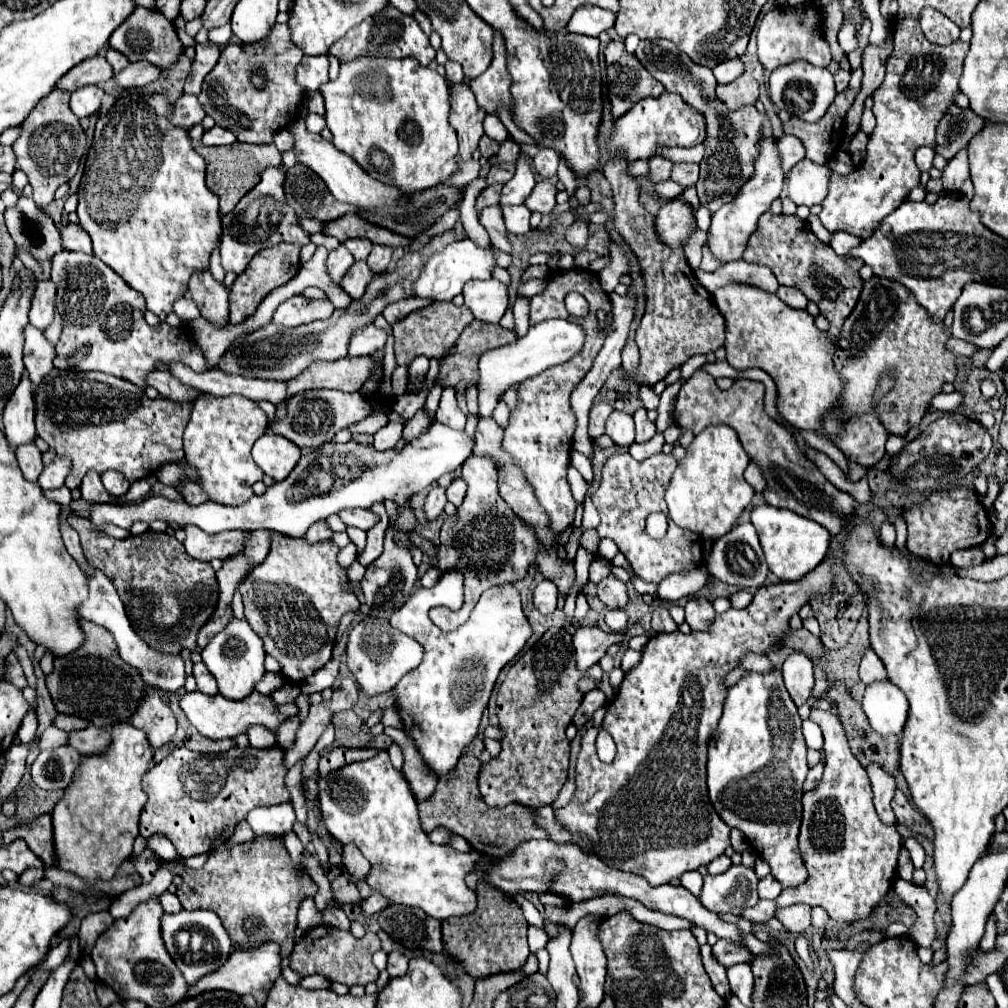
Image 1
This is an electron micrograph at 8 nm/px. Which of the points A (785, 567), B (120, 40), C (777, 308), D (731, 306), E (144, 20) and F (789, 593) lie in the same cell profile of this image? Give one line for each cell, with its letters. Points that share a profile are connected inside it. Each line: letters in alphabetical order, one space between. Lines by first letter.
A
B E
C D
F

